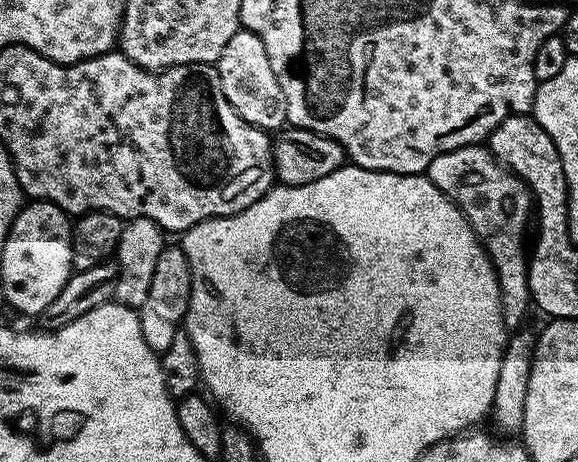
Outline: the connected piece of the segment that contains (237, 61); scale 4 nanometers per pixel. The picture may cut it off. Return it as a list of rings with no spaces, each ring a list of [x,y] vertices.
[[[240,29],[230,39],[230,44],[222,48],[222,56],[214,65],[216,71],[220,73],[222,92],[226,100],[230,100],[234,112],[238,112],[242,120],[258,127],[259,130],[269,132],[279,131],[287,123],[286,96],[282,96],[282,88],[278,85],[278,76],[274,76],[274,68],[270,68],[266,44],[262,44],[257,34]]]

